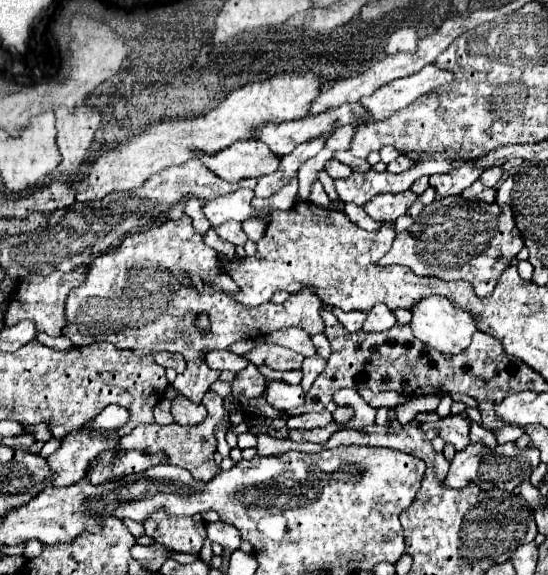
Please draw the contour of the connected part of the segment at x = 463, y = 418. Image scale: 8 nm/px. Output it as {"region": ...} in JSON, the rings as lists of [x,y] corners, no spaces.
{"region":[[[467,413],[459,415],[447,415],[445,419],[439,419],[435,423],[421,423],[421,431],[427,431],[427,425],[435,425],[439,431],[439,437],[445,443],[451,443],[457,451],[465,449],[469,445],[469,429],[471,429],[471,419]]]}

